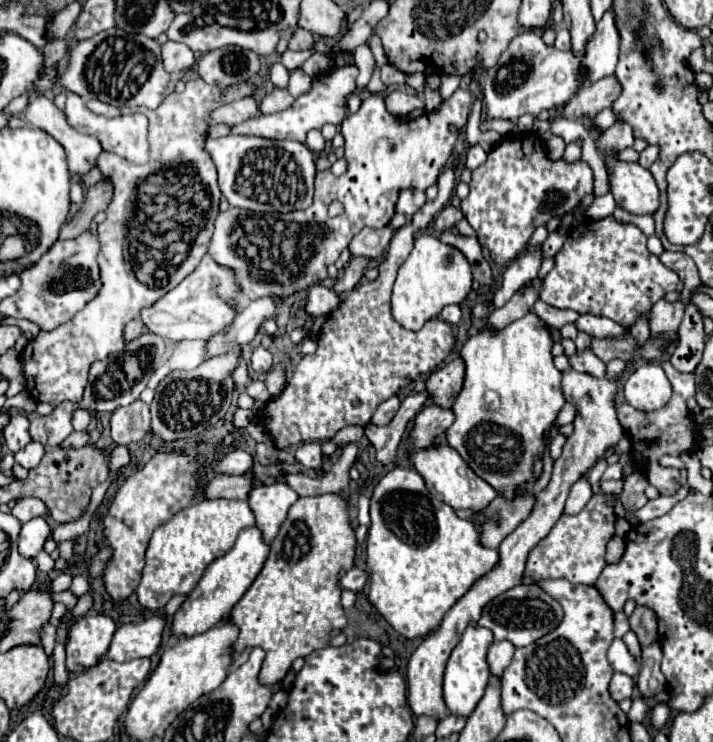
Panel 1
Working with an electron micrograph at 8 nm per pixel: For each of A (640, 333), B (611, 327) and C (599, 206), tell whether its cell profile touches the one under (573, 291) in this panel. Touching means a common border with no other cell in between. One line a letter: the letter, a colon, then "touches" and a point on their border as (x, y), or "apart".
A: touches (637, 317)
B: touches (605, 317)
C: touches (598, 219)

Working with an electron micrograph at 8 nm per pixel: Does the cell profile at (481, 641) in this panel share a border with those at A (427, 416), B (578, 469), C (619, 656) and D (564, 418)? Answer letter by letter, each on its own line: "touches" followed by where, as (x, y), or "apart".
A: apart
B: touches (445, 668)
C: apart
D: apart

